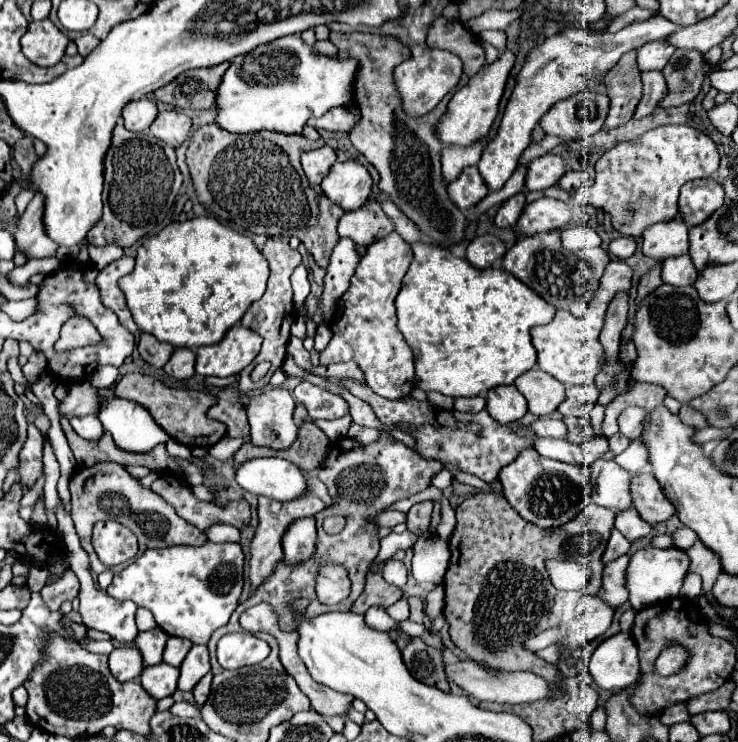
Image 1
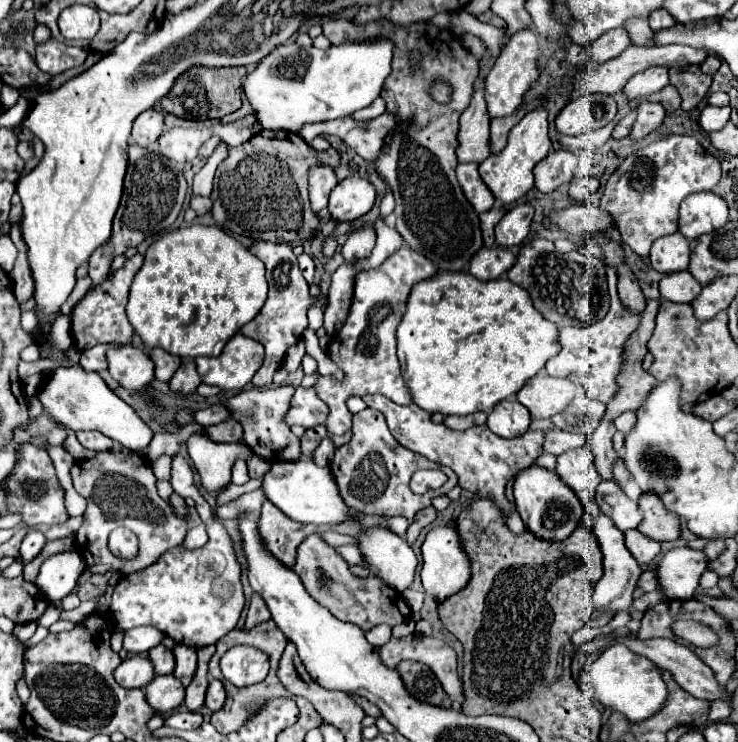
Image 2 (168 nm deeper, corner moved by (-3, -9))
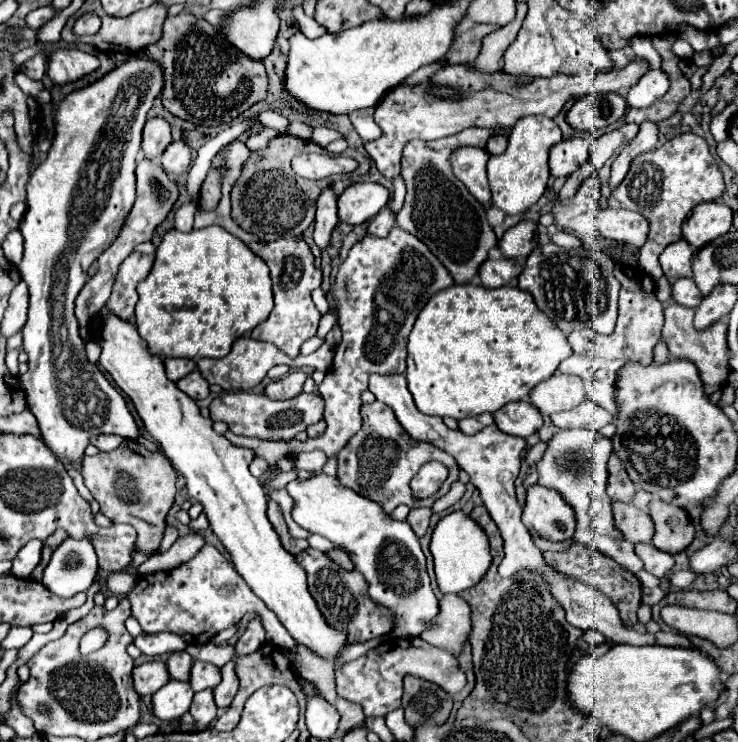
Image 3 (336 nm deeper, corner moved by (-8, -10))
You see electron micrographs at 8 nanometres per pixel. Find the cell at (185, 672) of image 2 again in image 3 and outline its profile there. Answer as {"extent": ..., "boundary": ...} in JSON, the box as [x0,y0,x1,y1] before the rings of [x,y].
{"extent":[190,660,220,692],"boundary":[[[194,660],[192,670],[190,670],[190,686],[194,688],[194,692],[214,688],[218,686],[218,682],[220,682],[220,670],[214,664]]]}

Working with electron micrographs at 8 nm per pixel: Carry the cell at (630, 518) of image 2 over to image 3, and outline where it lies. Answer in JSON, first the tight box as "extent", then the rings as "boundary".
{"extent":[612,502,654,544],"boundary":[[[612,502],[614,510],[614,524],[624,534],[624,538],[632,544],[638,542],[650,542],[654,536],[654,524],[652,518],[628,502]]]}

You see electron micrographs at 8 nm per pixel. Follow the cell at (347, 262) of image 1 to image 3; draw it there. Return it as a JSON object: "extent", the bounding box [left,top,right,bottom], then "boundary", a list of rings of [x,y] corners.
{"extent":[366,208,396,238],"boundary":[[[382,208],[382,210],[374,216],[374,220],[370,222],[366,234],[368,234],[368,236],[376,236],[376,238],[388,236],[388,232],[390,232],[390,228],[392,228],[394,224],[396,224],[394,214],[392,214],[388,208]]]}

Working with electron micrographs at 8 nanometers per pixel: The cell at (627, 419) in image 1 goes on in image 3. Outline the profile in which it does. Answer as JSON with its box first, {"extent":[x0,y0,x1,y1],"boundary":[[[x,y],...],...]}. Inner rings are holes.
{"extent":[552,264,664,418],"boundary":[[[620,264],[614,268],[614,274],[622,286],[620,300],[618,300],[618,320],[616,320],[614,332],[608,336],[602,336],[590,328],[570,332],[568,342],[570,342],[574,354],[570,358],[566,358],[552,376],[556,376],[556,374],[580,376],[580,380],[584,382],[584,400],[598,402],[610,416],[616,418],[618,416],[616,388],[618,388],[620,370],[628,362],[638,362],[642,366],[652,364],[652,350],[660,340],[660,330],[662,330],[662,322],[664,322],[664,306],[656,298],[654,280],[650,276],[646,276],[644,270],[640,270],[638,266]],[[636,276],[644,276],[644,282]]]}

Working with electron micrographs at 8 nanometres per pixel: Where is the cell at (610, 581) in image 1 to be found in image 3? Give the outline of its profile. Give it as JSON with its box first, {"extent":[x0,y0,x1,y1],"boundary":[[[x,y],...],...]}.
{"extent":[668,570,696,590],"boundary":[[[682,570],[682,572],[674,572],[674,574],[668,578],[668,582],[670,582],[672,588],[684,590],[684,588],[688,588],[688,586],[692,584],[694,578],[696,578],[696,574],[692,574],[690,570]]]}

